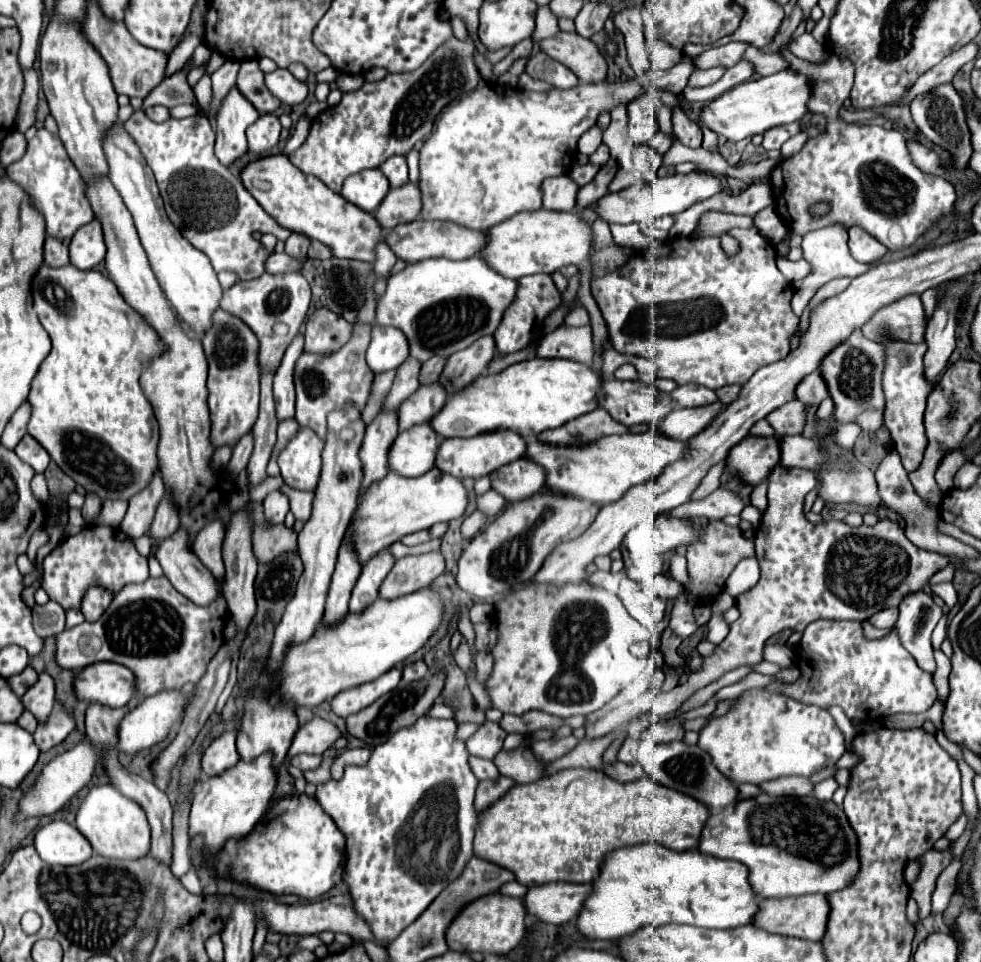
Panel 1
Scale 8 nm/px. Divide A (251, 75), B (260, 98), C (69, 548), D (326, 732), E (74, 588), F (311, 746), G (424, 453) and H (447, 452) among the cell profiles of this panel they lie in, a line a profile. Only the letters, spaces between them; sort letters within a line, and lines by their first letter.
A B
C E
D F
G
H

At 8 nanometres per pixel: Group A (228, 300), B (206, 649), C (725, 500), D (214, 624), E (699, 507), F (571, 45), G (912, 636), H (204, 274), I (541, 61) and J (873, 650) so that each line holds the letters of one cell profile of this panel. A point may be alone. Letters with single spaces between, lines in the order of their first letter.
A
B D
C E
F
G
H
I
J

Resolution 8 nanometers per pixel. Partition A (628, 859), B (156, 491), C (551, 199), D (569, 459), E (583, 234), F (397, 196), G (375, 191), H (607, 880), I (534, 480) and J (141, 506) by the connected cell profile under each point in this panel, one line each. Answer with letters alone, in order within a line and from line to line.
A H
B J
C
D
E
F
G
I

